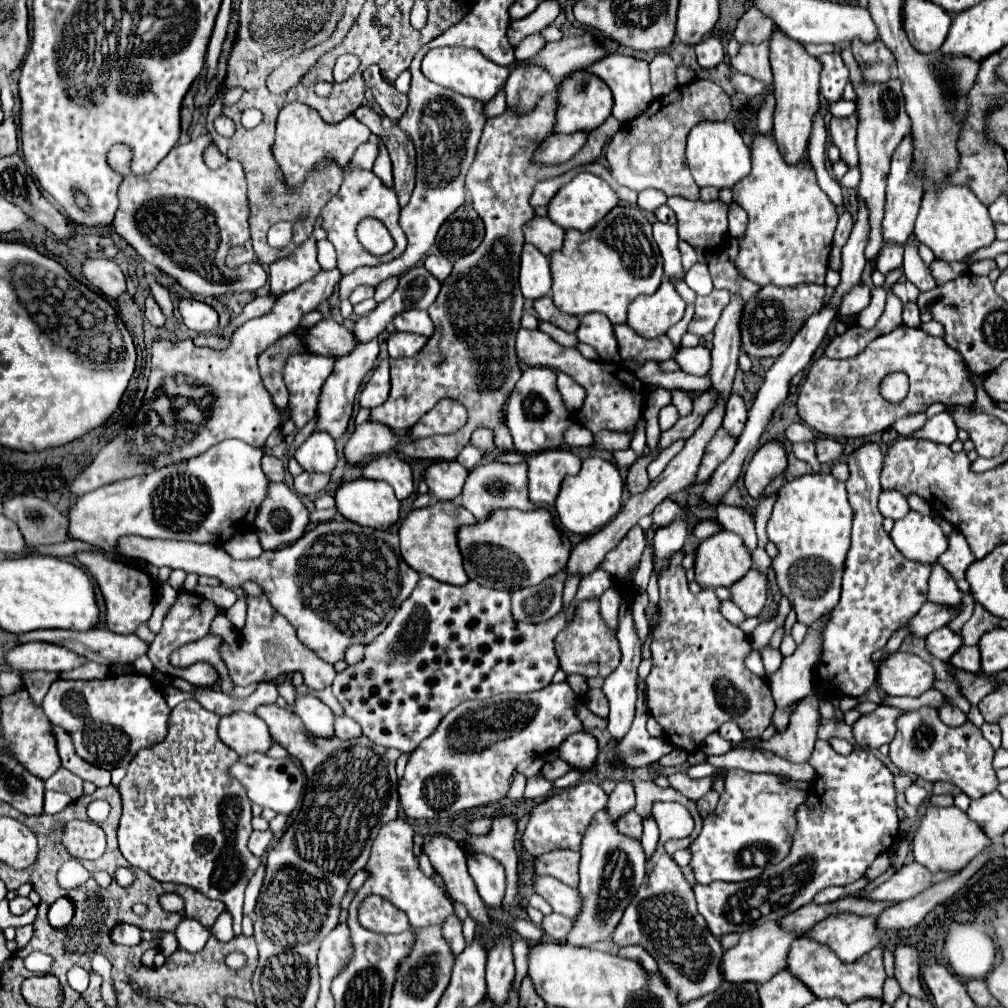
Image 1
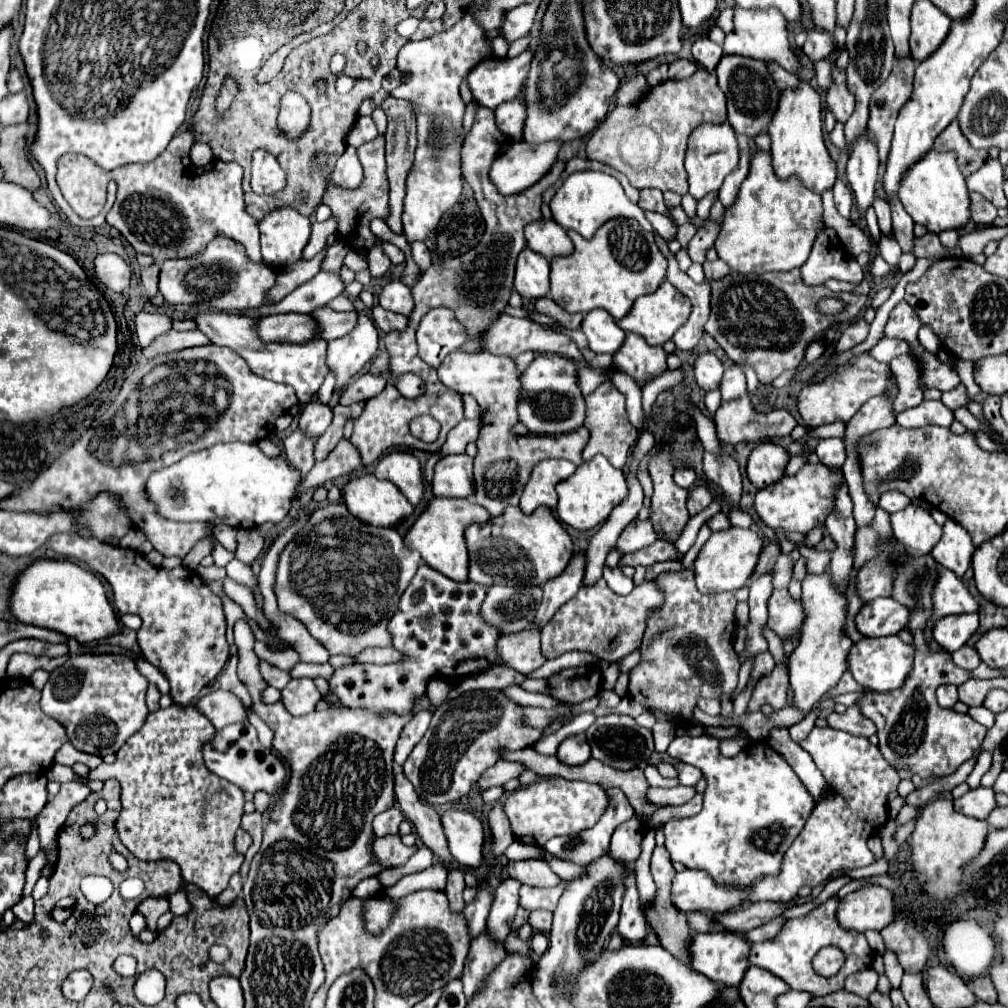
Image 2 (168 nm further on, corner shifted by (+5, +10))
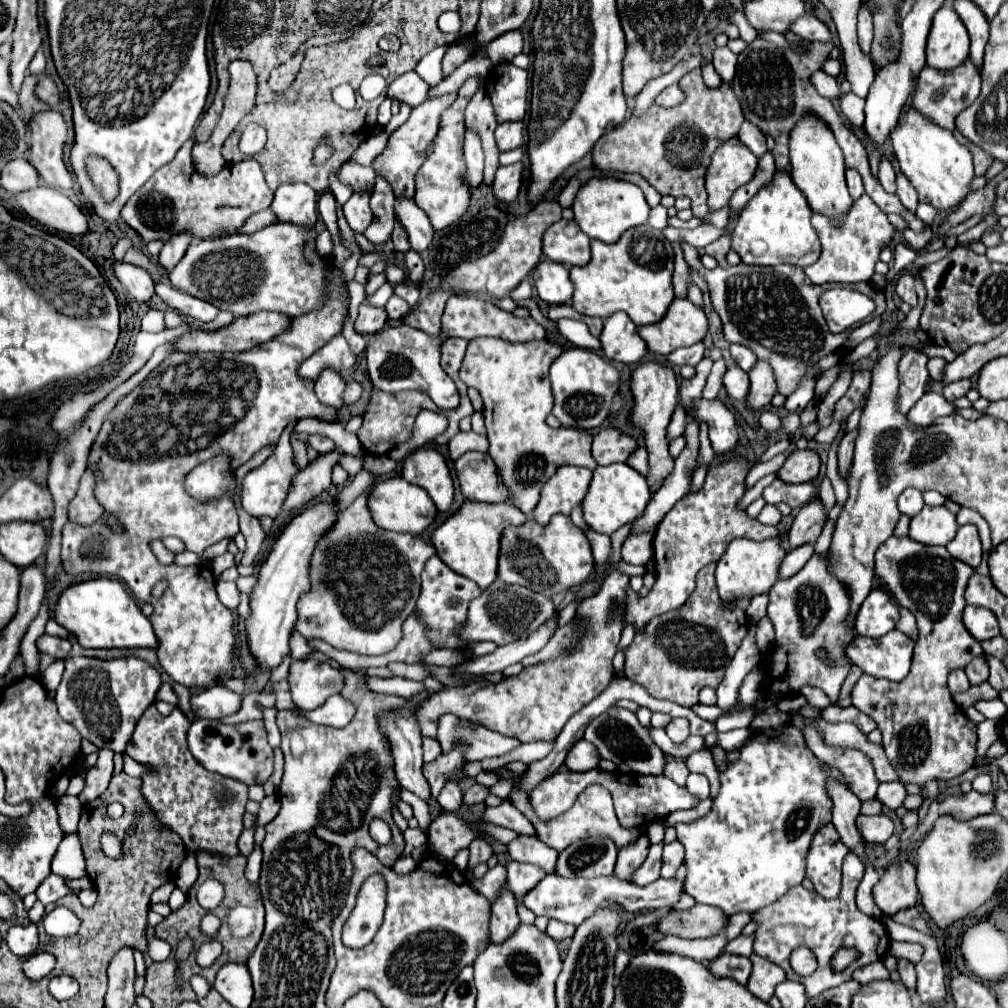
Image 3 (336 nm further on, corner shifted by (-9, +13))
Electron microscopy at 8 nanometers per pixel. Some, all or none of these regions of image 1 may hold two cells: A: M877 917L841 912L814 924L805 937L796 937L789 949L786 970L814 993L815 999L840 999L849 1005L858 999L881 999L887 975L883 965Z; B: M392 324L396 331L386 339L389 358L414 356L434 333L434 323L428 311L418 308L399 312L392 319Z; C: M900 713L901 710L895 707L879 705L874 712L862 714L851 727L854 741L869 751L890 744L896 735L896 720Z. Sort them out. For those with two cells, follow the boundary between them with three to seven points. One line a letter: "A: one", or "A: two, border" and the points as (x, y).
A: two, border (805, 938), (823, 942), (845, 962), (851, 962), (876, 945), (881, 945)
B: two, border (396, 330), (412, 331), (427, 337)
C: one

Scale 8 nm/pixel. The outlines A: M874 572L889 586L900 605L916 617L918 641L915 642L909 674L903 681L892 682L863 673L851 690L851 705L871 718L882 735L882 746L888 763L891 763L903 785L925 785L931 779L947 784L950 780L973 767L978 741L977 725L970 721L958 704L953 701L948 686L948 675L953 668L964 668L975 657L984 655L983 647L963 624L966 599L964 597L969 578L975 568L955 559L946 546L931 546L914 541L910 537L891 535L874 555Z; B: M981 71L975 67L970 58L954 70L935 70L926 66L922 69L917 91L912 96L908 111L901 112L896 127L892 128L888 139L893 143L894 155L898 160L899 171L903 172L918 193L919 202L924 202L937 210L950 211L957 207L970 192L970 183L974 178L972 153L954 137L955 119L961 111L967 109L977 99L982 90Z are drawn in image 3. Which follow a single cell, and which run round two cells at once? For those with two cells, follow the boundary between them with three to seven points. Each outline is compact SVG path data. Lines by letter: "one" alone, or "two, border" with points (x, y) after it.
A: one
B: two, border (911, 106), (939, 125), (953, 130)

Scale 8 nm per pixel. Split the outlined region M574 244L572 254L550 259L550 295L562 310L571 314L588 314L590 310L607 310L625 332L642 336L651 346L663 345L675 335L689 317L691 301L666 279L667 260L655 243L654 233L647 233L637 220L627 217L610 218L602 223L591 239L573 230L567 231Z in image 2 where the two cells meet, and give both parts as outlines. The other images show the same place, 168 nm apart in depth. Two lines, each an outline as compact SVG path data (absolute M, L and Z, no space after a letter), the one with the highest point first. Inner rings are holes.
M627 217L610 218L602 223L591 239L587 239L573 230L567 231L574 244L572 254L554 256L550 259L550 295L562 310L571 314L588 314L590 310L607 310L615 321L624 318L635 303L637 297L655 292L661 281L666 279L667 260L655 243L654 233L647 233L637 220Z
M663 279L655 292L637 297L629 309L629 313L616 323L625 332L634 332L638 336L642 336L642 339L645 339L651 346L658 346L665 344L675 335L678 328L689 317L691 309L692 304L689 298L686 298L685 294L682 294L669 280Z

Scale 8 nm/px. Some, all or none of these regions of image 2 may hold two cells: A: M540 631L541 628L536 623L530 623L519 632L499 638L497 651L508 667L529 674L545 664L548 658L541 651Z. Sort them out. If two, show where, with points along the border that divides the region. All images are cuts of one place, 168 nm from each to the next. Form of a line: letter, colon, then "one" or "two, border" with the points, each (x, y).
A: one

